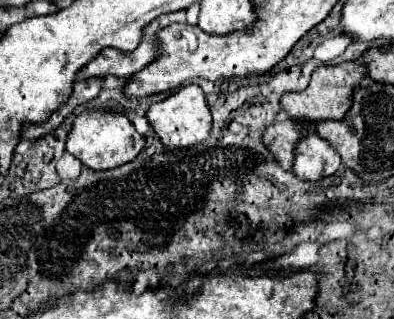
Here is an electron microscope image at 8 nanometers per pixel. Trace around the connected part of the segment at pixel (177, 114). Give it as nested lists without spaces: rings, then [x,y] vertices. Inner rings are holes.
[[[186,85],[178,91],[174,91],[164,101],[150,105],[146,117],[166,147],[178,147],[180,149],[180,147],[196,145],[196,143],[204,141],[212,129],[212,113],[210,113],[206,95],[204,95],[200,85]]]

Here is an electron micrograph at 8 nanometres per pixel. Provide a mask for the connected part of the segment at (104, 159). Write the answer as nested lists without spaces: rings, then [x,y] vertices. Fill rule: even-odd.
[[[86,109],[84,113],[80,113],[66,139],[66,151],[72,153],[76,159],[80,159],[86,167],[96,171],[120,167],[136,159],[142,149],[144,149],[144,137],[134,129],[130,119],[106,109]]]

